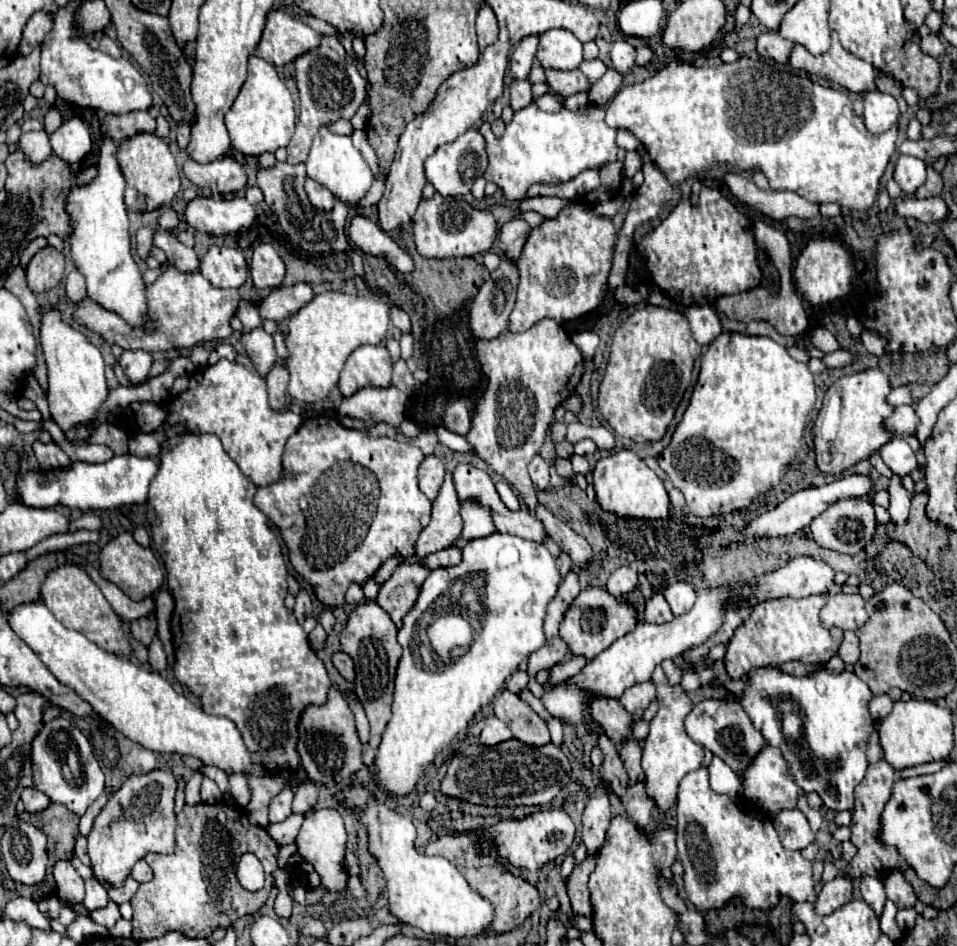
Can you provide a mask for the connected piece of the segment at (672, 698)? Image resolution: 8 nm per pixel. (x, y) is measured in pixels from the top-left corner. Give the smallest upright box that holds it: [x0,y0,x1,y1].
[642,667,704,811]

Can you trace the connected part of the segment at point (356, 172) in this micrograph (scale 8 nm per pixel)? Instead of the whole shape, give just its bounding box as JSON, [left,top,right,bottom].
[306,125,372,205]

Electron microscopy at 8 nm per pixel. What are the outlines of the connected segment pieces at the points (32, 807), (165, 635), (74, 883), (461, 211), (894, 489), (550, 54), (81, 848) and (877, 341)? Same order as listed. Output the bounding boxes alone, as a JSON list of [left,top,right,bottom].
[[22,789,50,813],[154,589,174,665],[54,861,84,903],[414,193,498,257],[888,475,912,523],[536,29,582,69],[74,837,90,865],[862,331,886,357]]

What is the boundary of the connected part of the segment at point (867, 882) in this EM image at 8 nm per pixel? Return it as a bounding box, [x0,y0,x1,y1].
[860,875,886,915]

